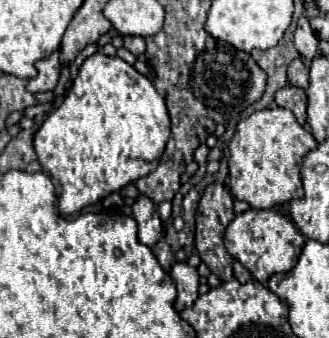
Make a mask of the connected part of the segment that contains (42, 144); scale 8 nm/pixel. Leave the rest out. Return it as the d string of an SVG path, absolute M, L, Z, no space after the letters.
M97 51L83 61L63 103L45 117L33 143L41 167L61 183L63 191L59 197L59 211L63 215L73 215L155 171L170 135L171 121L165 99L157 93L153 83L121 57L107 57Z

